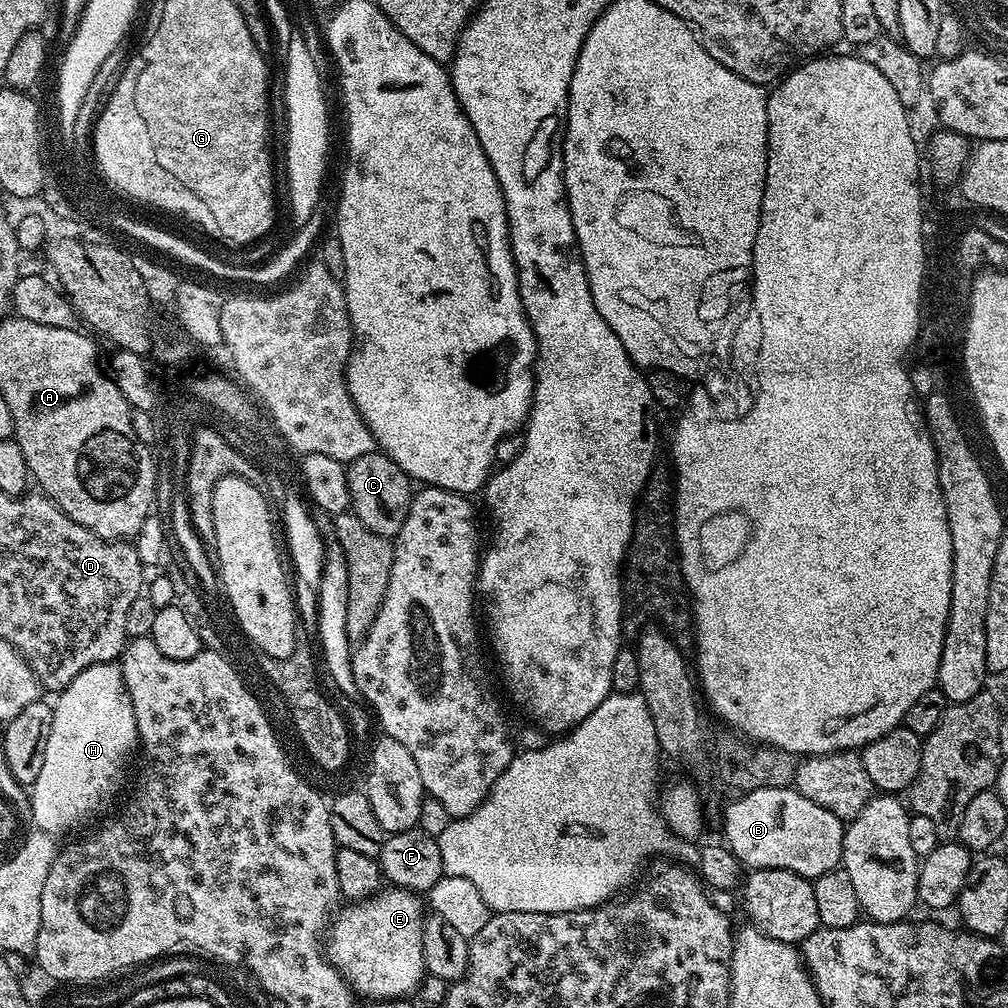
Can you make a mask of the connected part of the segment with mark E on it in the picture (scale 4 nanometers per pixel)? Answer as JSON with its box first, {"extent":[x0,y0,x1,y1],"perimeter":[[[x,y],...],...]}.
{"extent":[326,887,426,1000],"perimeter":[[[385,887],[368,899],[345,903],[333,915],[326,932],[326,955],[357,997],[369,1000],[411,997],[426,975],[422,952],[425,919],[426,904],[417,893]]]}

